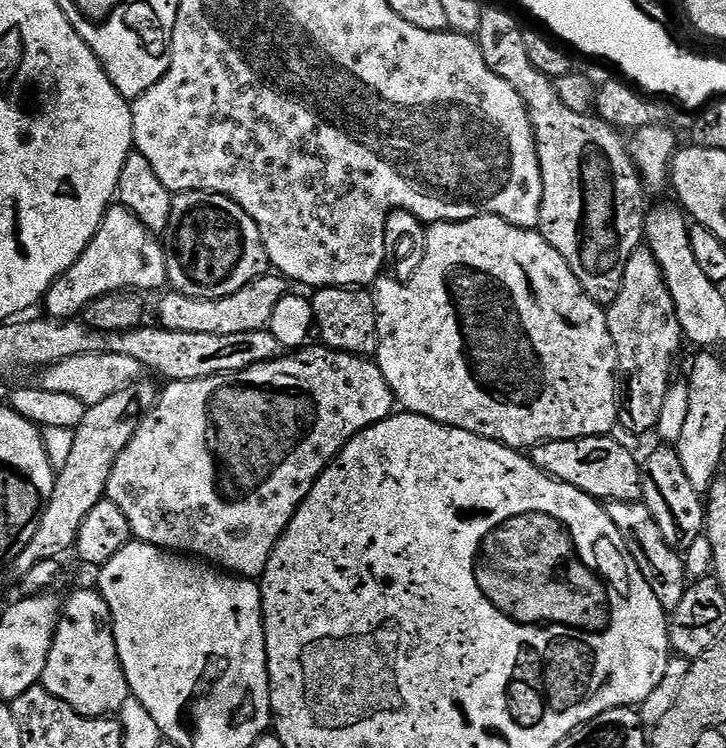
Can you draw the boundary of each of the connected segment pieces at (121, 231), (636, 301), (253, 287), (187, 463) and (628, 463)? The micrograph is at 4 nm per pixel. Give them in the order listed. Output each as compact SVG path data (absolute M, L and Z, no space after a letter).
M119 202L113 203L88 249L80 255L78 262L74 262L74 266L70 266L68 272L61 274L50 286L47 296L42 301L43 307L48 307L47 315L54 320L71 320L79 317L85 308L89 308L95 300L101 300L103 296L129 290L139 290L148 294L151 288L165 287L168 284L168 257L165 245L161 241L159 244L156 240L159 239L150 235L148 229L142 226L142 222L130 209Z
M646 246L638 247L626 262L620 292L606 308L610 334L620 359L619 371L628 375L626 420L636 432L648 432L659 425L663 403L674 383L672 363L680 348L682 333L676 317L674 298L664 280L664 272Z
M265 274L254 282L242 286L242 290L238 290L238 294L230 294L226 298L194 298L172 290L169 291L169 296L160 304L160 320L158 320L158 324L159 327L174 330L175 332L218 334L219 336L222 334L246 334L250 330L258 330L259 328L267 329L272 323L274 306L278 306L278 302L282 302L282 298L289 291L288 287L290 287L290 284L285 277L279 274Z
M305 347L295 354L281 354L274 360L267 360L241 372L226 372L222 376L207 376L201 380L173 380L167 385L168 389L161 394L160 400L158 396L152 411L141 419L134 438L130 438L126 450L122 450L122 454L114 462L114 470L108 479L107 499L122 506L122 512L126 514L132 527L132 535L139 543L152 544L155 548L199 558L225 573L241 578L263 577L270 554L276 549L280 535L288 528L292 515L316 485L316 479L358 433L393 415L398 404L392 394L392 387L386 382L375 359L356 356L353 352L339 348L312 347Z
M609 434L577 440L550 440L546 444L535 445L531 449L530 458L555 480L566 482L601 502L639 501L642 489L641 461L636 461L631 450L619 444L614 437Z

